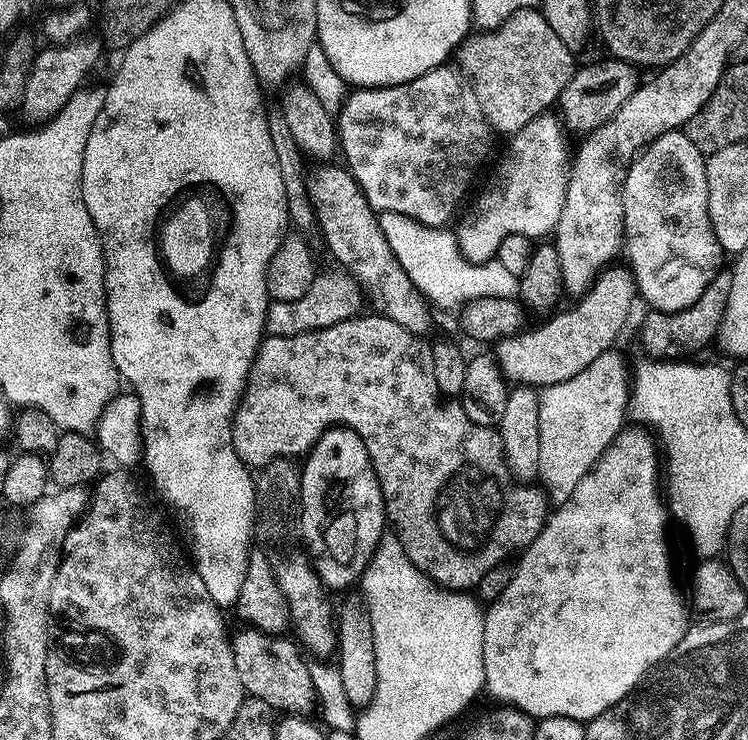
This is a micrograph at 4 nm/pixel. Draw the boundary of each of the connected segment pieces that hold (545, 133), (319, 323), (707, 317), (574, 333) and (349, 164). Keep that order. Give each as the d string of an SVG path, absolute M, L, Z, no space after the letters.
M545 114L507 141L508 153L495 161L496 177L492 185L473 202L464 221L454 228L455 242L467 260L484 264L493 259L498 246L502 246L502 238L510 238L510 234L544 238L555 229L562 206L566 206L570 171L570 148L568 152L564 136L561 121L555 115Z
M335 270L336 272L317 271L314 282L310 282L310 290L302 294L302 298L294 298L294 302L278 302L272 300L268 306L266 316L266 332L270 336L293 336L306 334L314 330L322 330L334 326L338 322L354 320L361 315L365 307L366 297L364 289L350 272Z
M721 270L706 286L706 290L686 310L677 312L645 311L644 321L640 324L640 342L648 352L649 357L657 360L684 360L692 358L695 352L700 352L708 343L715 341L720 335L720 323L726 314L726 306L730 298L731 271Z
M622 264L609 265L593 281L591 287L581 295L581 300L568 310L564 310L554 315L548 323L540 325L538 328L531 328L528 331L516 336L508 337L499 341L494 348L494 355L499 362L500 369L506 380L514 384L545 388L564 382L569 378L574 378L579 371L586 369L594 359L602 353L609 351L620 332L623 330L632 310L632 306L637 303L638 291L636 279L631 269Z
M451 63L439 64L434 70L422 74L405 84L392 84L389 88L356 88L345 95L344 102L340 106L340 111L335 117L336 135L338 137L338 148L344 152L343 163L349 172L358 182L362 194L366 194L368 205L376 209L377 213L393 212L406 218L424 224L427 228L442 228L449 222L448 219L456 212L456 207L464 200L464 195L472 188L472 183L476 180L476 175L484 168L484 163L492 156L492 138L494 131L488 124L487 118L483 116L482 108L479 106L478 98L471 83L466 79L465 73L459 67L451 68Z

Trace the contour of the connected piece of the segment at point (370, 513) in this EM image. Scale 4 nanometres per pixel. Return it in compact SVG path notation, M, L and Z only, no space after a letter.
M332 428L318 438L318 442L303 457L300 473L300 498L298 501L298 520L300 516L300 536L303 547L311 557L312 568L323 582L325 589L348 588L355 585L364 575L380 539L386 534L384 515L384 495L376 472L368 457L366 446L358 434L348 428Z

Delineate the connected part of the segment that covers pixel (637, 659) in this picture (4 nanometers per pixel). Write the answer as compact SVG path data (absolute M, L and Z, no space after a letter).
M628 430L621 431L614 443L612 443L612 445L610 445L602 454L602 458L595 467L593 467L591 471L588 472L586 478L578 484L577 489L574 490L574 494L570 494L570 498L566 503L559 505L559 507L549 515L548 521L544 524L544 529L538 534L538 538L534 538L534 542L530 542L530 546L519 553L518 561L520 560L520 569L509 578L508 585L497 594L496 601L490 606L487 605L484 614L484 641L482 642L484 687L487 695L490 694L494 699L501 700L498 701L501 705L516 708L517 711L524 712L527 716L533 718L539 718L541 716L561 716L562 718L574 718L581 722L590 721L598 714L602 714L608 708L613 708L613 706L622 698L626 698L630 693L635 692L642 677L644 677L644 675L646 675L659 660L665 660L670 653L676 651L677 646L682 642L685 632L687 632L690 627L690 619L688 620L689 613L686 611L685 597L684 600L680 597L680 592L676 589L675 582L672 581L672 560L668 557L668 524L670 525L670 516L666 511L665 501L662 499L662 484L658 479L658 464L656 468L656 452L658 456L658 448L651 439L649 440L650 441L648 441L640 432L628 432Z

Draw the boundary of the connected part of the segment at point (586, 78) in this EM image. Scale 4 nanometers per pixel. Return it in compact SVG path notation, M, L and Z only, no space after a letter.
M615 58L608 60L606 64L600 64L597 68L577 67L569 84L561 92L558 101L559 119L569 133L577 132L580 138L588 136L606 122L610 122L610 118L618 114L622 102L626 102L626 98L630 98L630 94L638 86L638 79L636 80L635 76L637 73L633 65Z

